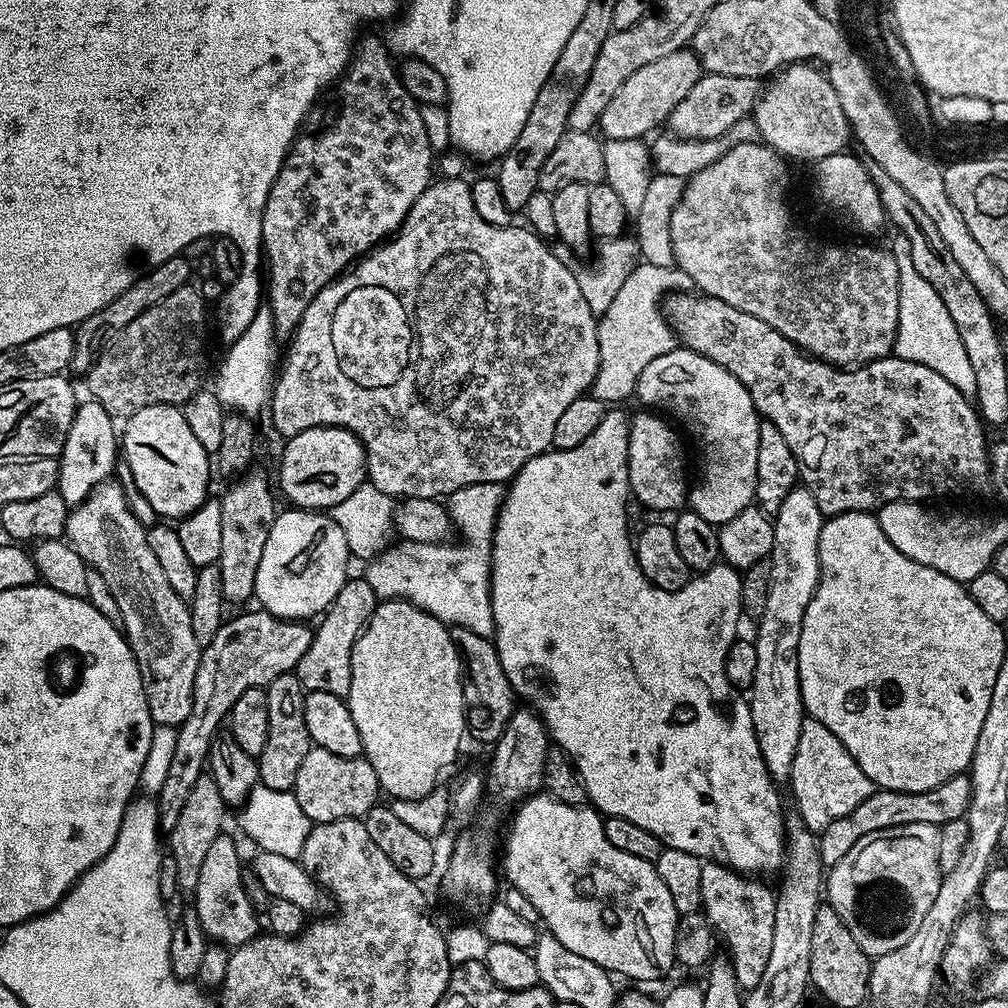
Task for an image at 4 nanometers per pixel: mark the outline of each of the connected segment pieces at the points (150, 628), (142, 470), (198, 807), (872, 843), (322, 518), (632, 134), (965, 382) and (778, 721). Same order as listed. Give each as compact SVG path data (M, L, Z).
M112 483L98 485L82 503L69 511L66 539L74 550L78 550L78 554L89 568L98 570L102 578L106 578L106 586L110 586L110 594L114 594L114 602L118 602L122 631L144 679L153 725L177 729L186 722L186 718L190 718L190 706L194 706L194 674L198 674L202 645L198 638L194 638L194 626L190 626L188 604L182 598L178 598L178 594L174 594L170 582L166 582L162 575L162 566L158 566L158 558L154 558L154 550L150 550L145 525L140 525L139 518L132 513L123 486Z
M159 404L158 406L146 406L146 410L138 410L132 416L127 417L122 428L122 460L128 463L132 471L132 480L136 483L138 491L144 495L144 500L157 512L157 517L183 518L194 510L202 507L205 500L209 499L208 492L208 464L210 468L210 453L194 438L190 426L186 426L186 418L183 411L175 404Z
M205 774L194 782L186 802L182 806L182 814L178 814L178 826L167 833L166 848L172 851L172 868L176 871L176 884L188 894L195 893L198 878L202 871L202 862L206 859L209 847L214 838L218 838L225 831L224 812L226 805L222 802L222 794L218 794L218 786L214 784L211 774Z
M914 822L910 826L894 826L866 834L866 838L858 838L848 853L827 869L827 903L838 914L838 918L846 922L846 930L854 934L854 942L862 946L869 958L898 950L898 946L905 944L917 932L918 926L922 926L922 918L926 918L934 898L938 898L938 886L942 879L938 862L939 845L940 829L935 824Z
M288 510L292 512L281 511L277 515L274 526L270 530L270 538L266 538L266 550L262 550L262 562L258 565L258 578L256 579L255 599L260 599L259 607L265 612L282 617L283 620L299 620L303 621L304 616L319 617L334 602L334 598L338 594L338 590L342 590L345 580L349 579L348 560L350 561L350 553L348 550L348 539L346 534L342 534L342 526L338 526L338 522L331 515L325 514L320 510Z
M691 50L666 54L666 58L658 58L646 66L642 66L634 74L630 74L630 78L626 78L626 82L622 82L622 86L618 86L618 94L614 94L614 98L610 98L610 106L606 106L606 110L602 110L598 125L599 131L604 131L603 135L609 140L639 140L647 137L647 132L654 131L659 124L661 127L667 121L674 106L678 106L678 102L682 102L682 98L686 98L686 94L690 94L690 90L694 90L694 82L698 82L701 75L700 60Z
M897 235L896 241L890 244L893 258L898 262L898 330L892 352L900 360L918 362L922 366L930 366L937 374L942 374L950 386L955 386L963 396L975 397L974 370L970 366L970 358L966 358L966 350L962 346L962 338L958 338L958 330L946 314L946 306L942 306L942 298L938 298L938 290L914 270L914 258L910 258L910 242L905 236Z
M803 486L788 494L786 502L774 513L770 594L766 597L766 610L755 625L758 671L750 689L754 734L758 738L758 750L762 750L762 762L766 762L766 770L780 786L789 783L806 717L798 678L798 638L802 638L806 606L810 606L810 598L814 598L820 581L820 531L825 519L824 512L818 510L818 502L814 502L814 494Z

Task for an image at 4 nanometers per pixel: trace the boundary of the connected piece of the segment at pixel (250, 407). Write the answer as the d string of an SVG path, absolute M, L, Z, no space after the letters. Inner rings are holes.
M261 306L258 314L254 314L253 320L250 321L250 326L246 326L242 338L227 345L228 357L220 364L220 377L216 380L214 391L225 409L242 416L256 418L263 408L265 411L269 407L274 383L274 369L278 364L276 340L278 341L278 333L274 326L272 309Z

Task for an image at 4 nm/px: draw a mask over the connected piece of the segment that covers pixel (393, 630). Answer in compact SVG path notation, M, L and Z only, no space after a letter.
M380 600L374 614L369 618L364 633L354 642L354 650L350 658L350 694L346 698L348 709L354 718L354 726L358 726L360 741L364 747L362 753L365 760L374 766L374 774L378 774L378 782L385 793L389 792L392 800L417 800L430 794L438 787L436 780L443 768L448 768L456 760L460 752L460 743L466 740L466 721L464 718L464 677L460 662L460 652L454 646L449 625L443 624L438 618L426 614L418 606L405 600Z

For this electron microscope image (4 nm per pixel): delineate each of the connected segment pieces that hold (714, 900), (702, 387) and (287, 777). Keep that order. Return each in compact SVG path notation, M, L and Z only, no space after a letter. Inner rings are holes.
M702 863L702 888L700 890L700 908L715 935L724 939L726 955L733 964L734 974L741 989L750 990L758 986L762 978L762 970L766 970L766 962L770 958L770 946L774 942L774 910L776 896L763 884L763 879L753 878L748 874L733 872L725 864Z
M678 346L670 354L654 358L654 362L638 374L634 396L644 403L641 405L659 410L673 421L681 420L683 431L688 431L700 447L700 481L691 485L686 501L691 511L719 526L753 507L761 417L746 386L742 386L730 370L722 370L718 362L710 362L710 358Z
M287 672L267 686L266 703L270 705L270 734L266 738L266 747L258 757L260 765L260 784L270 790L291 792L294 778L302 767L302 758L314 747L310 730L306 730L306 710L304 709L304 688L295 672Z

